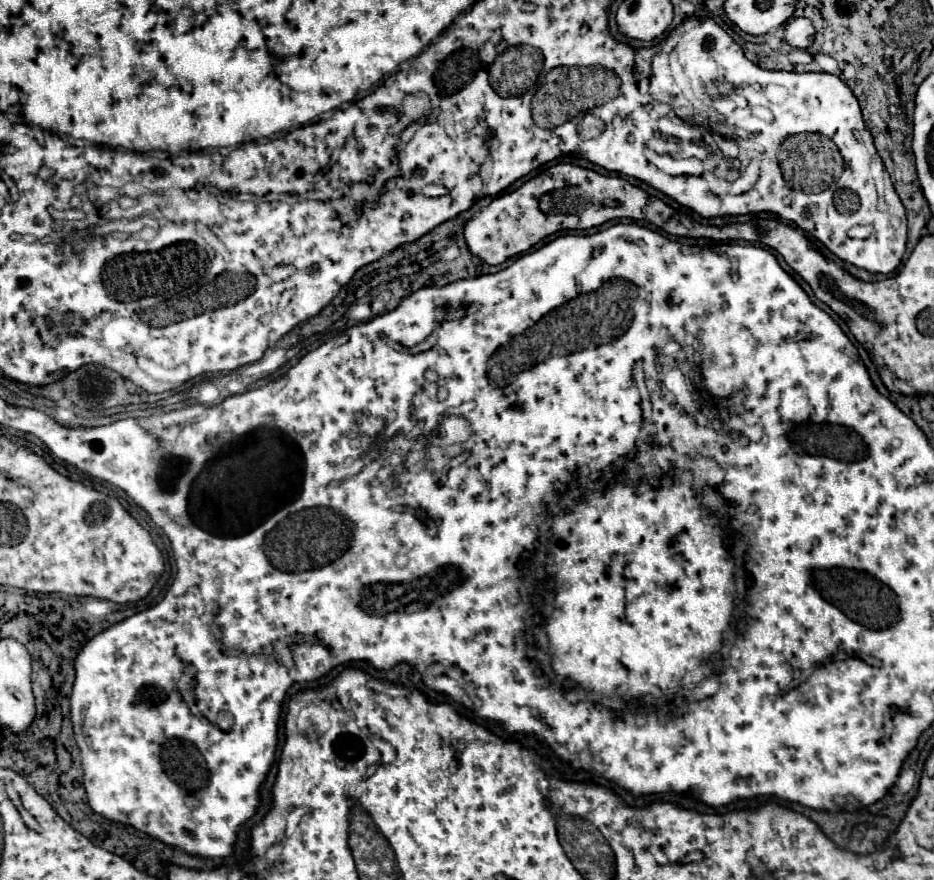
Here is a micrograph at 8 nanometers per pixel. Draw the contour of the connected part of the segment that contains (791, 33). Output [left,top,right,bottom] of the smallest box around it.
[785,18,815,48]

